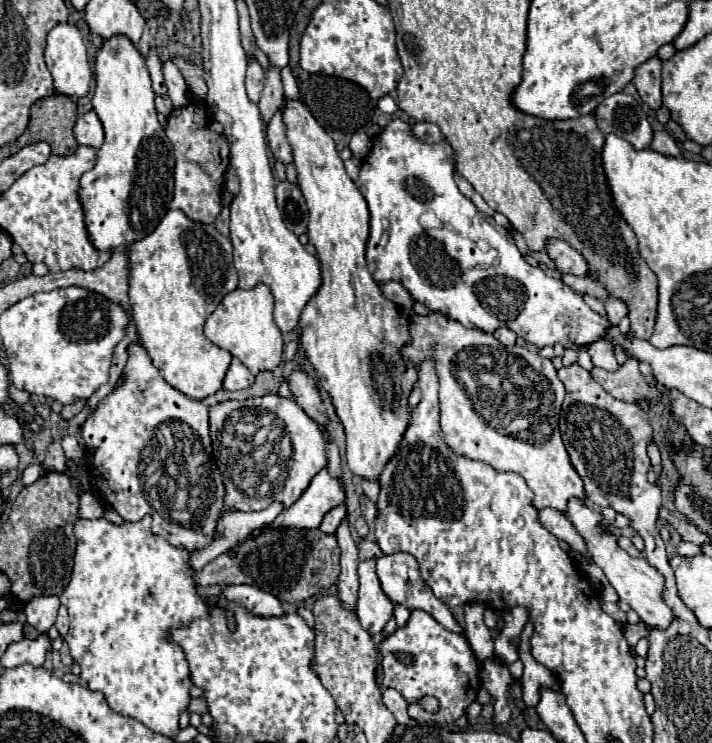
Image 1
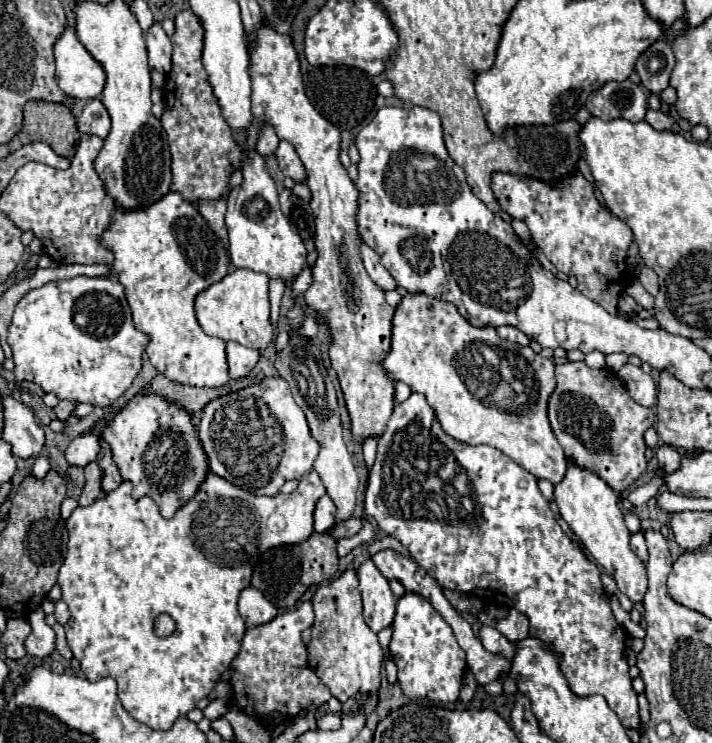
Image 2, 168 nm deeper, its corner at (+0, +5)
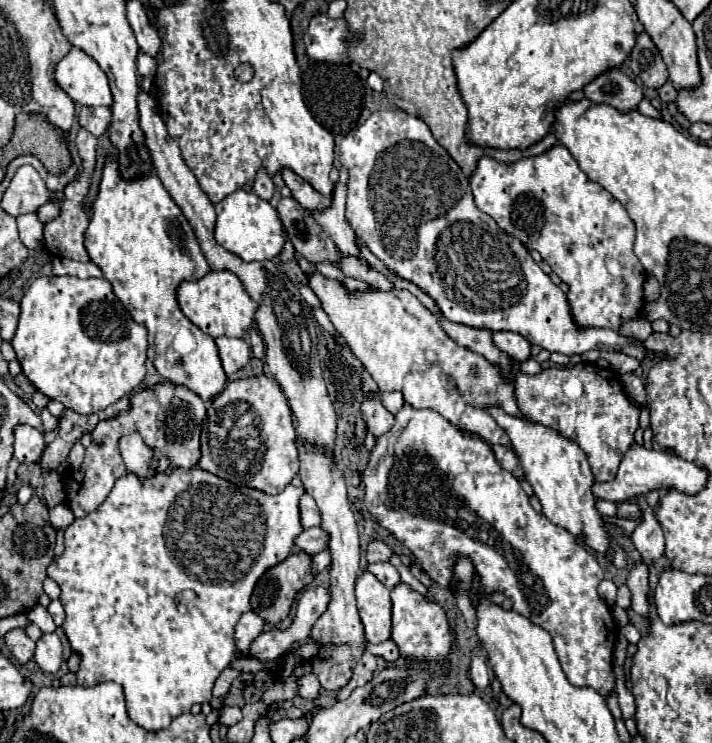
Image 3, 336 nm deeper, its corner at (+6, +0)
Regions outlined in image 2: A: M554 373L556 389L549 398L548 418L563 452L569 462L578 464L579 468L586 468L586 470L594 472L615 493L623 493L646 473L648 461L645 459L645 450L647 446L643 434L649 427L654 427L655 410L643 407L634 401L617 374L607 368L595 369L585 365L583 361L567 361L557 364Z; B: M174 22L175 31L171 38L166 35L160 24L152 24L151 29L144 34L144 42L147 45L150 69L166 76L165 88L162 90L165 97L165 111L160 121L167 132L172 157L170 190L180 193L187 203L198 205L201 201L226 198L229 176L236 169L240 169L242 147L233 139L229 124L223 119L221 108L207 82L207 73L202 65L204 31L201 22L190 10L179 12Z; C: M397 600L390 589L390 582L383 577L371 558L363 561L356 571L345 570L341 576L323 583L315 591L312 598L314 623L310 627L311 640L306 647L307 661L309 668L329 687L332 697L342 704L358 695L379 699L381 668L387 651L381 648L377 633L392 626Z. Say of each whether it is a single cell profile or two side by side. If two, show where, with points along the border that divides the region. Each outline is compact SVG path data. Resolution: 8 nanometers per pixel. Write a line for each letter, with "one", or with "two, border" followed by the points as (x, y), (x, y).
A: one
B: two, border (171, 38), (172, 63), (166, 76)
C: two, border (356, 571), (361, 596), (362, 618), (376, 633)

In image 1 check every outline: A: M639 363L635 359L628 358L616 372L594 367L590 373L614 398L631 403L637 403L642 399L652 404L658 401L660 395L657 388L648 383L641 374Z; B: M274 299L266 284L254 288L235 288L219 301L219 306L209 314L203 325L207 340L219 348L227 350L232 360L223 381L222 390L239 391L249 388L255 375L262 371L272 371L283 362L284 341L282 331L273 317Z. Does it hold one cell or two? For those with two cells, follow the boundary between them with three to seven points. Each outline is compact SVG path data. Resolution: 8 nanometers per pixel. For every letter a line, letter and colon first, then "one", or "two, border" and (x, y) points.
A: one
B: two, border (232, 357), (236, 357), (254, 375)

